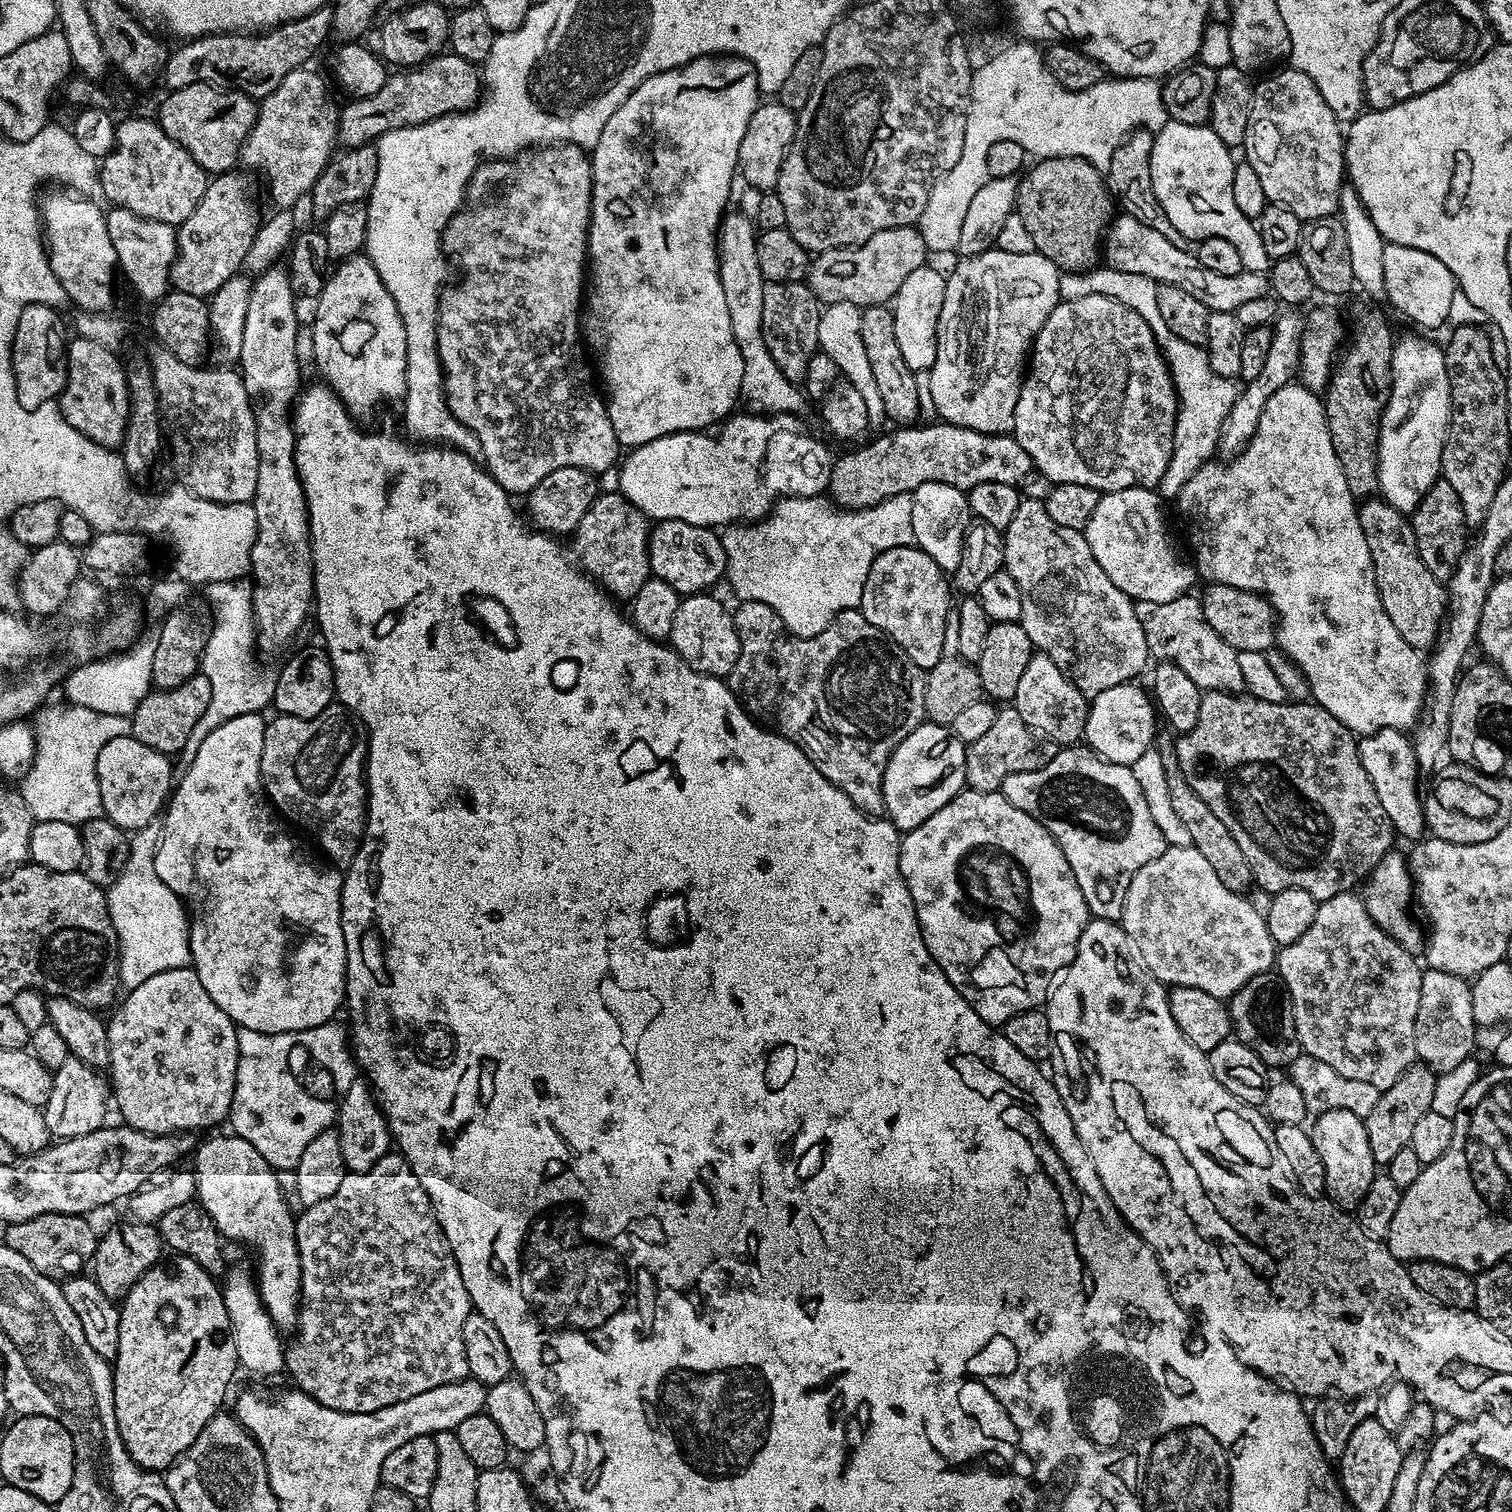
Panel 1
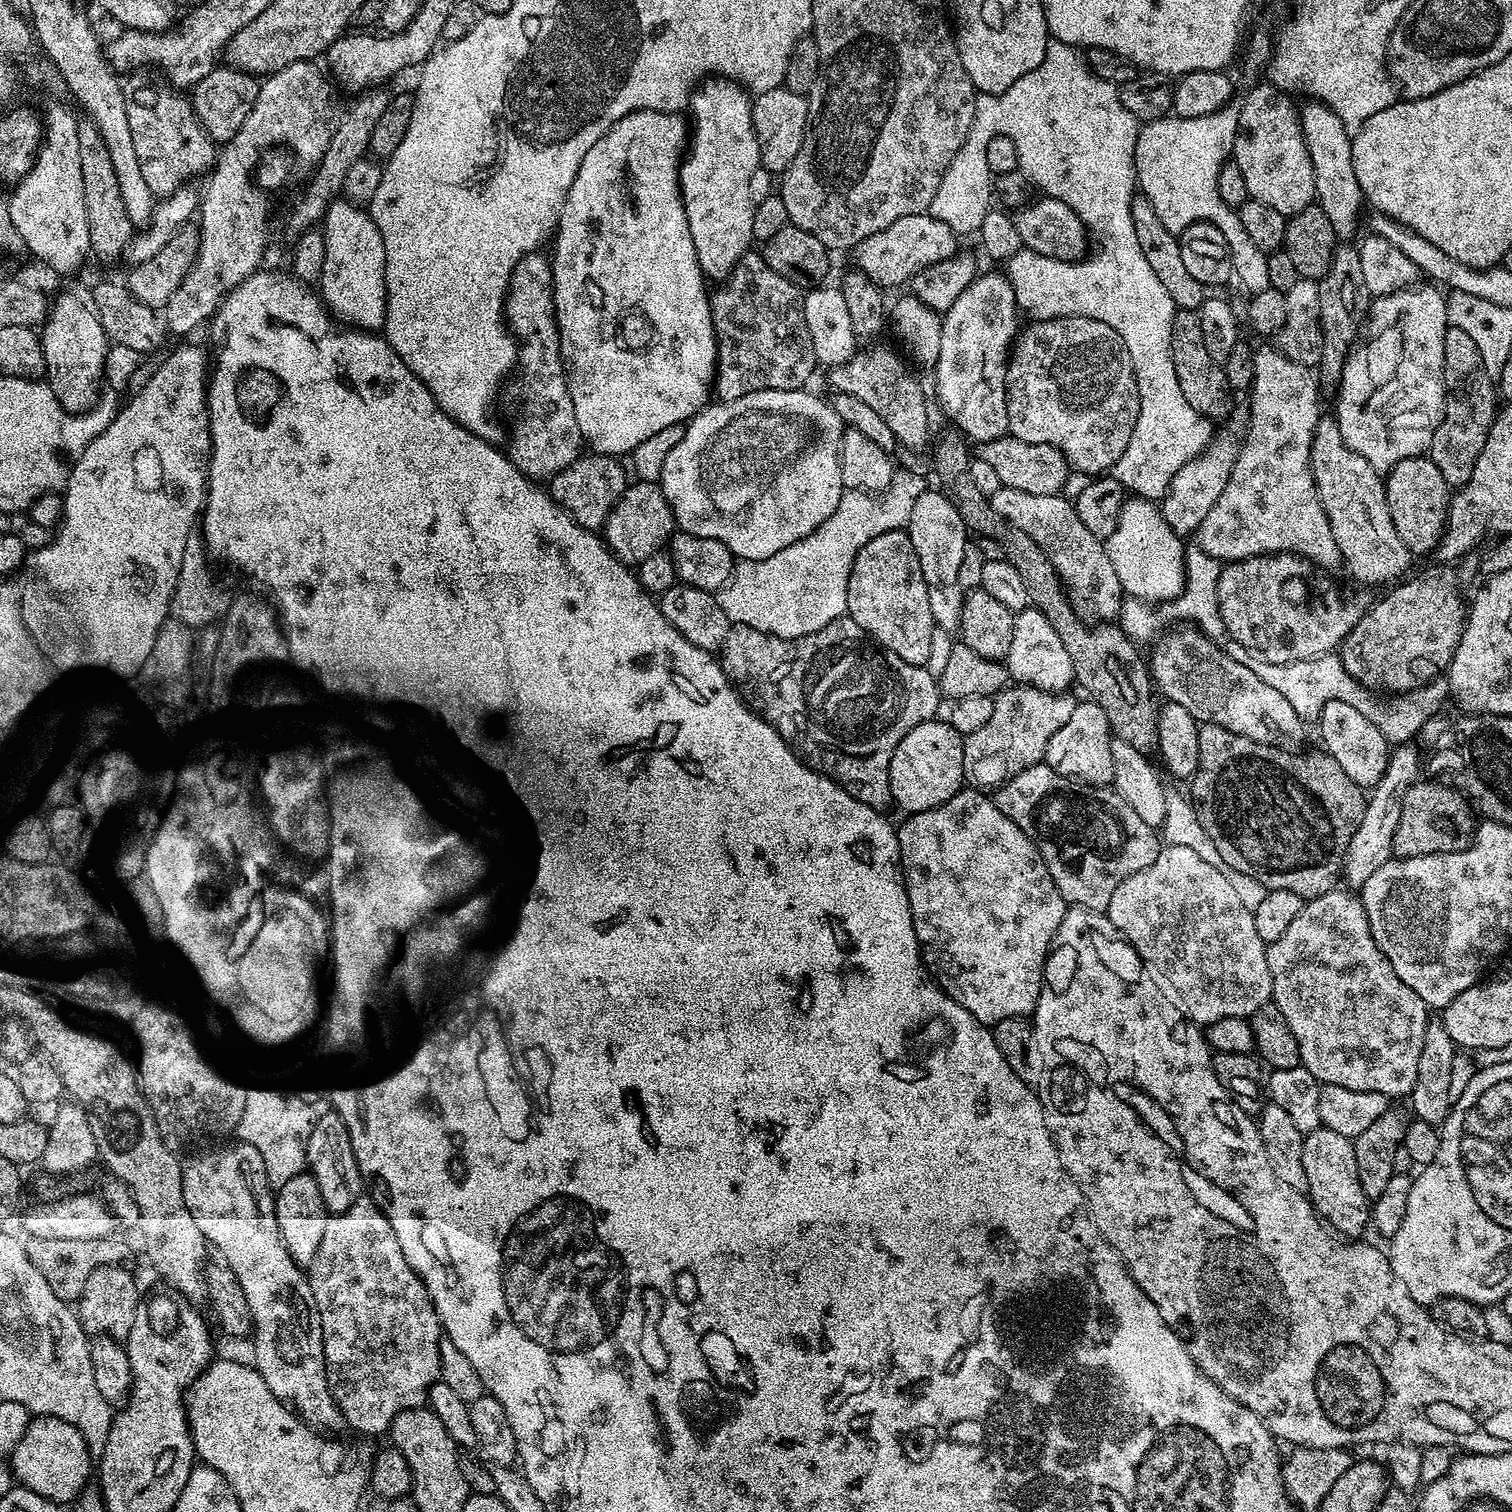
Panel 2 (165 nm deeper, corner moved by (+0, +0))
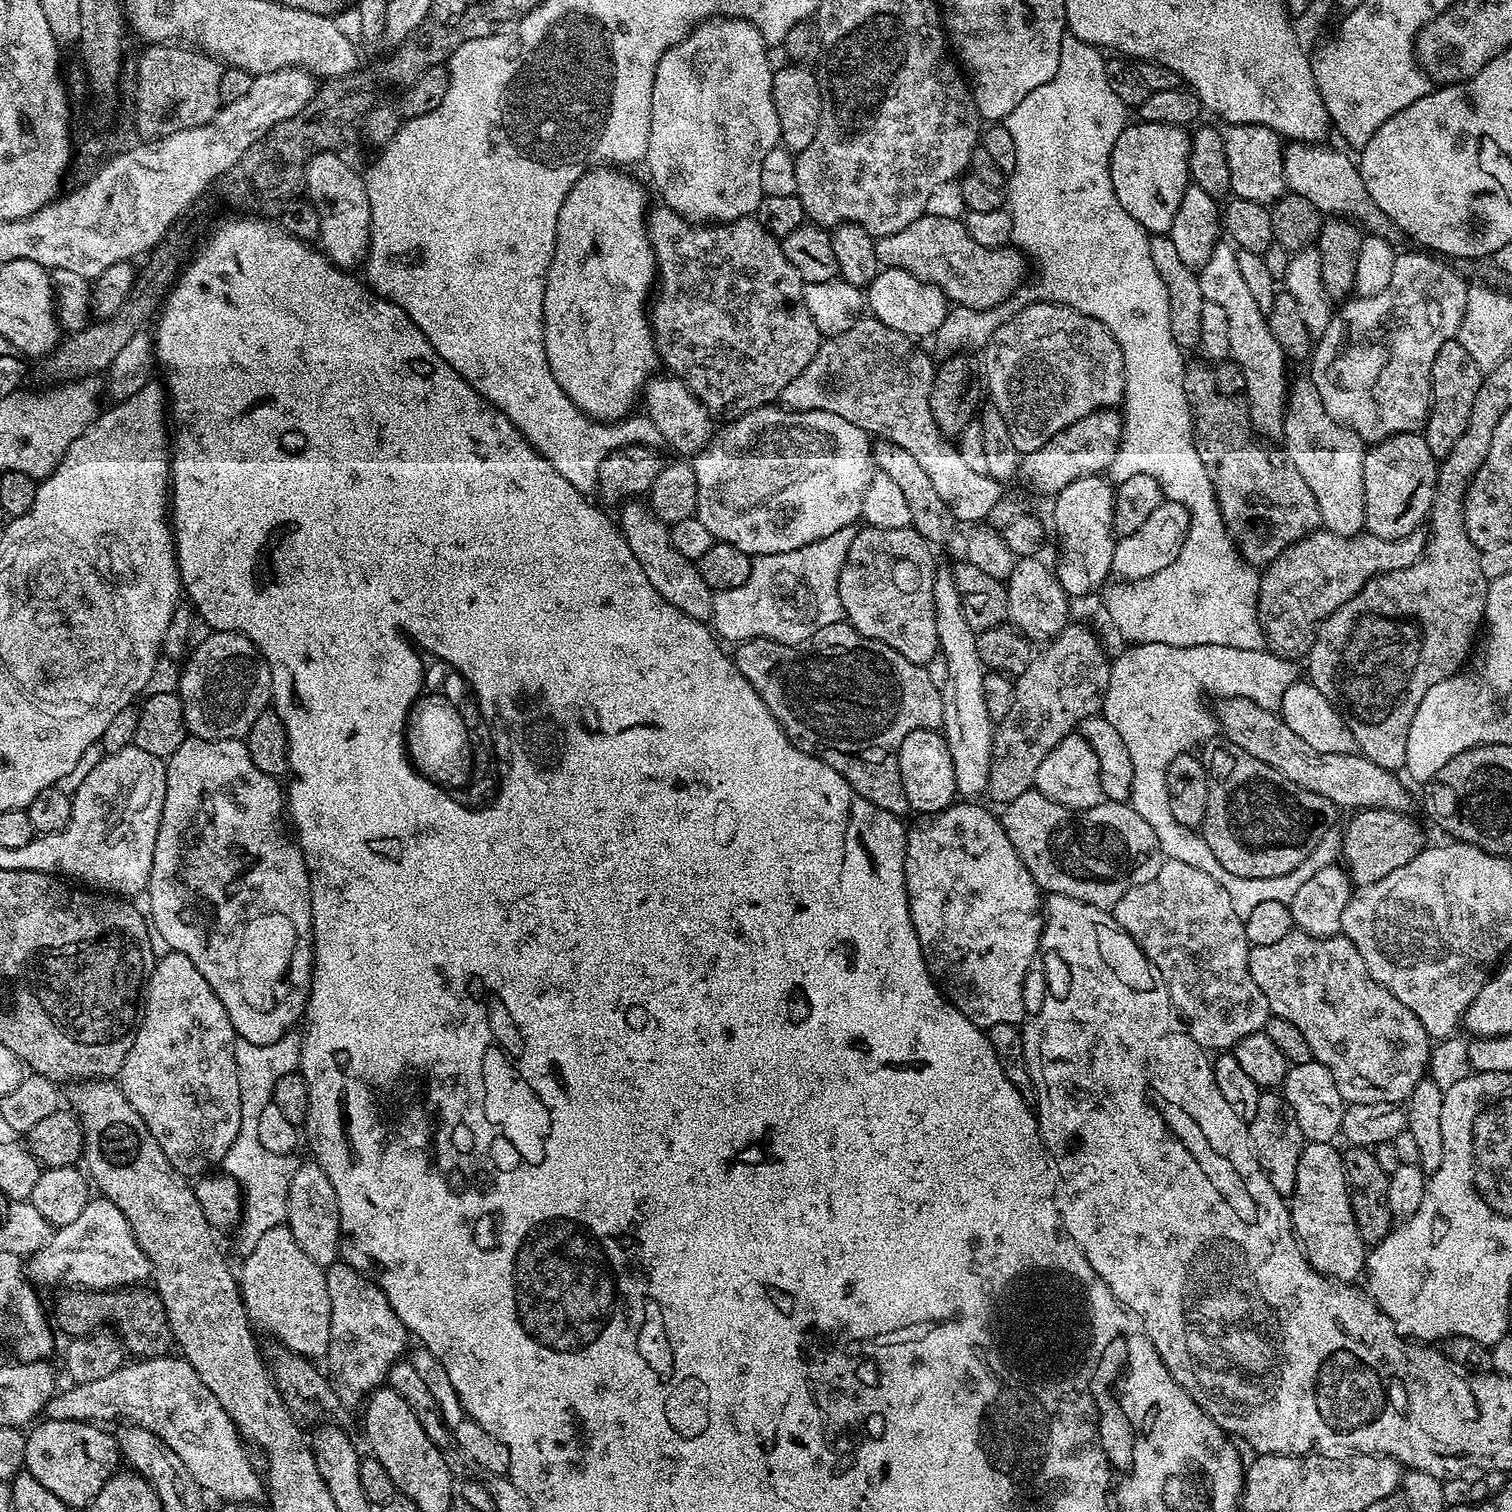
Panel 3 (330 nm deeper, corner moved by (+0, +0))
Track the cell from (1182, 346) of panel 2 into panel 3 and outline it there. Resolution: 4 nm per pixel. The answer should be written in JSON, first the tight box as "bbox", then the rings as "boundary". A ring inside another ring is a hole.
{"bbox":[1184,363,1321,566],"boundary":[[[1189,363],[1184,370],[1184,389],[1192,411],[1198,458],[1202,458],[1206,474],[1210,474],[1220,513],[1237,552],[1247,565],[1267,566],[1290,545],[1321,527],[1318,502],[1314,502],[1306,478],[1298,474],[1294,465],[1267,448],[1269,445],[1252,427],[1247,403],[1238,396],[1218,394],[1212,368],[1204,364]]]}

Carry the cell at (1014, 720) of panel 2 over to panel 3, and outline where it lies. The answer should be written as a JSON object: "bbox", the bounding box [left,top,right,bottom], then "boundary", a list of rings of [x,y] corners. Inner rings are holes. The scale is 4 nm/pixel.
{"bbox":[987,623,1112,806],"boundary":[[[1069,623],[1047,645],[1045,652],[1037,651],[1032,657],[1030,666],[1026,666],[1024,673],[1015,677],[1014,702],[1010,706],[1010,714],[1002,718],[992,733],[992,757],[988,767],[987,795],[993,796],[1000,806],[1009,804],[1018,794],[1033,791],[1035,775],[1042,760],[1064,738],[1075,733],[1086,718],[1097,715],[1103,706],[1103,698],[1110,682],[1112,665],[1110,656],[1104,653],[1100,640],[1084,624]]]}

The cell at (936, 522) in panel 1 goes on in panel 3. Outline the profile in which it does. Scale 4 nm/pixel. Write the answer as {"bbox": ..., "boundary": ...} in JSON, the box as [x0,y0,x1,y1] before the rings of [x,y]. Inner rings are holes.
{"bbox":[934,567,994,798],"boundary":[[[937,567],[934,578],[934,610],[938,622],[939,655],[946,658],[946,686],[942,690],[942,735],[950,746],[950,758],[954,758],[957,793],[964,798],[976,798],[979,797],[976,796],[979,792],[984,794],[988,790],[994,722],[986,710],[986,698],[982,698],[982,678],[986,669],[978,658],[978,634],[967,624],[966,614],[962,614],[962,598],[958,598],[951,567]]]}

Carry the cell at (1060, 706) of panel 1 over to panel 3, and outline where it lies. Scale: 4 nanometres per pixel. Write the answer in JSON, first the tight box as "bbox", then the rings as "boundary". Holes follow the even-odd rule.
{"bbox":[1006,556,1070,642],"boundary":[[[1025,556],[1017,559],[1014,570],[1006,582],[1008,589],[1008,620],[1011,627],[1033,642],[1051,642],[1062,629],[1068,627],[1070,597],[1062,590],[1055,571],[1043,564],[1043,559]]]}

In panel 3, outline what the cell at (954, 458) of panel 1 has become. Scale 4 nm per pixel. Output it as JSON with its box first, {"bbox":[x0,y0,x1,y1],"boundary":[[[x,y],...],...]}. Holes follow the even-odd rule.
{"bbox":[1018,408,1123,498],"boundary":[[[1100,408],[1094,414],[1086,414],[1086,418],[1078,418],[1078,422],[1074,422],[1058,434],[1054,434],[1045,444],[1038,446],[1038,450],[1023,453],[1018,473],[1019,479],[1024,479],[1034,491],[1045,492],[1048,498],[1052,498],[1057,492],[1066,490],[1066,486],[1070,486],[1070,482],[1078,482],[1078,478],[1107,473],[1110,462],[1114,462],[1114,454],[1118,454],[1120,449],[1123,425],[1121,413],[1110,408]]]}

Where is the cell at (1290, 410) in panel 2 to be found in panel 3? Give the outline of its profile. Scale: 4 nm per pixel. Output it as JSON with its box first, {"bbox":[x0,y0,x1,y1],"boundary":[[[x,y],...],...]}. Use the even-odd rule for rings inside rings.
{"bbox":[1198,242,1290,441],"boundary":[[[1228,242],[1214,246],[1210,258],[1198,272],[1202,294],[1205,300],[1222,306],[1222,310],[1226,310],[1226,318],[1230,318],[1231,359],[1236,360],[1246,374],[1246,403],[1251,414],[1252,427],[1261,437],[1279,441],[1284,435],[1284,410],[1288,407],[1290,391],[1290,364],[1282,346],[1278,346],[1274,334],[1270,334],[1265,309],[1258,306],[1254,294],[1250,294],[1250,289],[1246,287],[1236,253],[1237,249]]]}

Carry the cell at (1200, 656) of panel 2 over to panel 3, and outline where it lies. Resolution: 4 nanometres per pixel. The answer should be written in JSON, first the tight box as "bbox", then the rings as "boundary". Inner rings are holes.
{"bbox":[1216,697,1412,813],"boundary":[[[1229,697],[1221,701],[1216,709],[1218,728],[1222,731],[1223,739],[1234,746],[1242,746],[1246,754],[1254,754],[1258,762],[1266,762],[1266,766],[1274,766],[1278,774],[1290,778],[1302,790],[1310,790],[1314,794],[1322,794],[1337,809],[1352,808],[1389,808],[1395,812],[1407,813],[1412,804],[1412,796],[1408,793],[1409,785],[1403,779],[1399,780],[1396,772],[1386,770],[1370,762],[1359,754],[1322,754],[1310,750],[1284,719],[1273,709],[1263,708],[1252,700],[1240,697]]]}

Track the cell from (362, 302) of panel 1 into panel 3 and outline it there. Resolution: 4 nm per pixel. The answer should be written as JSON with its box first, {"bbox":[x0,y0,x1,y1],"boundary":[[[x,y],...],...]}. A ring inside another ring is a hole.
{"bbox":[303,151,370,270],"boundary":[[[339,151],[317,152],[304,167],[303,187],[307,199],[318,210],[320,223],[319,247],[338,268],[352,270],[368,259],[370,242],[370,198],[366,194],[364,176],[356,173],[340,157]]]}

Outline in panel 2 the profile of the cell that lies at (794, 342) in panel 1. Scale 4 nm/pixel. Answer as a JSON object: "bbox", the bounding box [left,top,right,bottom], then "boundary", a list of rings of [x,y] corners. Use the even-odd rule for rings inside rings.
{"bbox":[710,250,818,401],"boundary":[[[749,250],[717,288],[720,289],[710,296],[712,325],[716,331],[715,395],[726,401],[758,390],[803,389],[818,363],[803,314],[801,289],[770,270],[756,250]]]}

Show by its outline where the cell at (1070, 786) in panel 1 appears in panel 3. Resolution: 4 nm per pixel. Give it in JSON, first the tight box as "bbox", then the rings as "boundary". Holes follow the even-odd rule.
{"bbox":[998,790,1166,909],"boundary":[[[1033,790],[1018,794],[1018,798],[1003,805],[1001,812],[1004,813],[999,813],[998,819],[1008,831],[1014,850],[1018,850],[1018,858],[1022,858],[1026,870],[1030,870],[1036,885],[1045,893],[1066,894],[1095,908],[1115,909],[1126,890],[1150,882],[1166,859],[1154,830],[1150,830],[1150,822],[1146,822],[1146,818],[1135,812],[1128,802],[1103,802],[1092,809],[1072,811]]]}

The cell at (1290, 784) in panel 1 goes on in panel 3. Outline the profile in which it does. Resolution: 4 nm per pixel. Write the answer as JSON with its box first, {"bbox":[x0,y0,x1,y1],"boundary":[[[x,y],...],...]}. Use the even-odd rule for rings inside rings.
{"bbox":[1202,738,1338,878],"boundary":[[[1223,738],[1217,740],[1217,744],[1209,743],[1202,752],[1208,775],[1206,818],[1202,825],[1206,846],[1238,878],[1290,874],[1329,835],[1328,827],[1338,815],[1336,805],[1322,798],[1322,794],[1302,790],[1290,778],[1278,774],[1274,766],[1266,766],[1254,754],[1246,754],[1242,746],[1234,746]]]}

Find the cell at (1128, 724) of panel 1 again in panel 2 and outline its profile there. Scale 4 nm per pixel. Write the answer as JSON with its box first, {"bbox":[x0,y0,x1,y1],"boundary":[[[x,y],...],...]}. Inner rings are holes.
{"bbox":[1045,700,1114,787],"boundary":[[[1091,700],[1077,703],[1070,719],[1050,738],[1047,744],[1045,763],[1064,777],[1089,787],[1107,787],[1114,776],[1112,742],[1113,734],[1105,711]]]}

